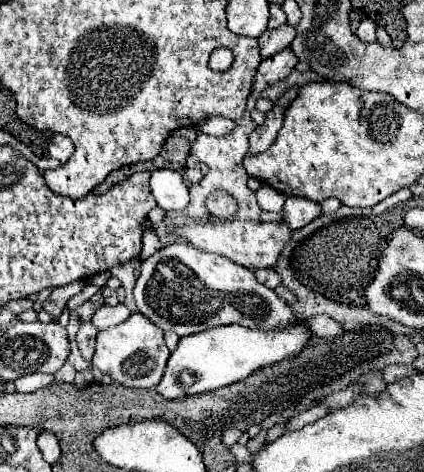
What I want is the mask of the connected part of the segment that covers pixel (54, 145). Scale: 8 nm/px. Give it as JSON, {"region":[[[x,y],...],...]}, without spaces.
{"region":[[[56,133],[52,137],[52,141],[50,141],[48,151],[50,151],[50,157],[52,159],[58,159],[60,163],[66,163],[70,159],[70,155],[72,155],[72,141],[68,137]]]}

